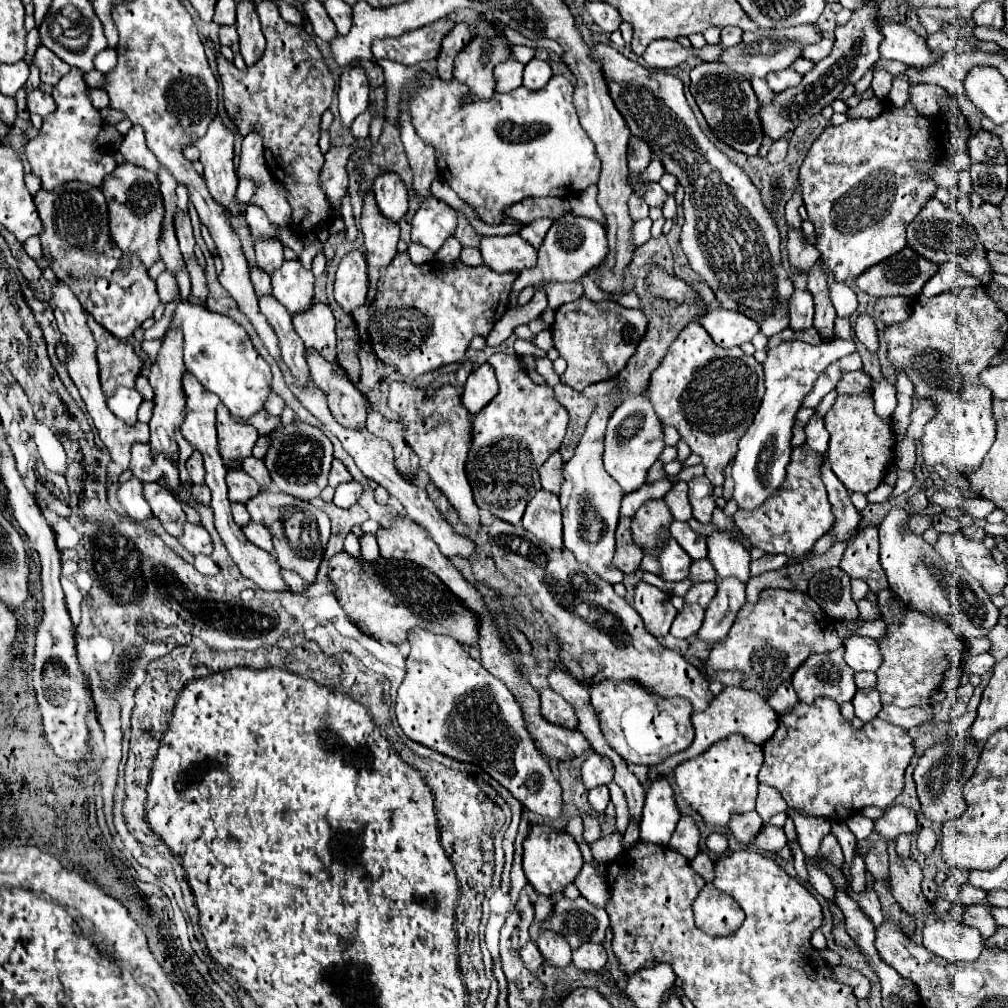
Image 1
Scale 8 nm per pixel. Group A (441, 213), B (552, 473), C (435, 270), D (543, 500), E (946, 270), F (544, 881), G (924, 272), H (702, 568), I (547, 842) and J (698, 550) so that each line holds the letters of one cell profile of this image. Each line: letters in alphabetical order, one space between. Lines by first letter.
A
B
C
D
E
F I
G
H
J

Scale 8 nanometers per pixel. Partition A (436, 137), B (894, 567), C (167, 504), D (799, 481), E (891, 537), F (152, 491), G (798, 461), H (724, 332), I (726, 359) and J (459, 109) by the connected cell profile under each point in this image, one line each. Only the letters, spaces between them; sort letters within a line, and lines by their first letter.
A J
B E
C F
D G
H
I

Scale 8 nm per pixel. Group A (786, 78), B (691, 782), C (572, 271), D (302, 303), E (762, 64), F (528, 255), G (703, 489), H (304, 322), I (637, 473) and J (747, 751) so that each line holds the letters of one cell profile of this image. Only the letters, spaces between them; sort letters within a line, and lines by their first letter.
A
B J
C
D
E
F
G
H
I

